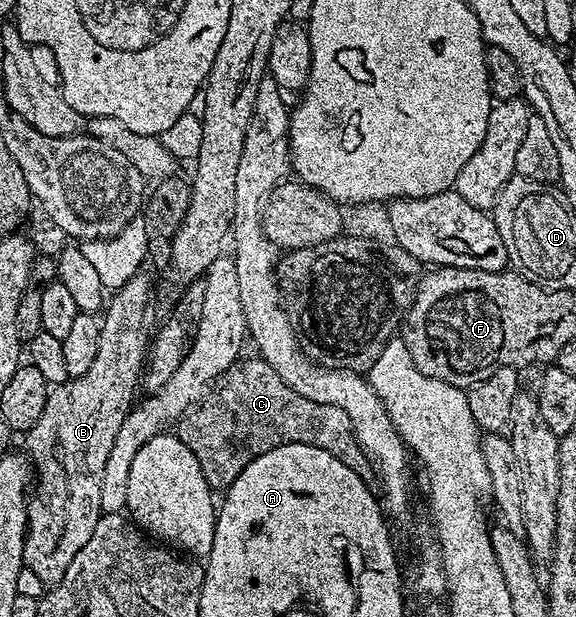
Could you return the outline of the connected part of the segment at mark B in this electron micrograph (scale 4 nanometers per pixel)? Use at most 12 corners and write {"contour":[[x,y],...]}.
{"contour":[[144,279],[25,432],[25,570],[62,582],[144,375]]}

